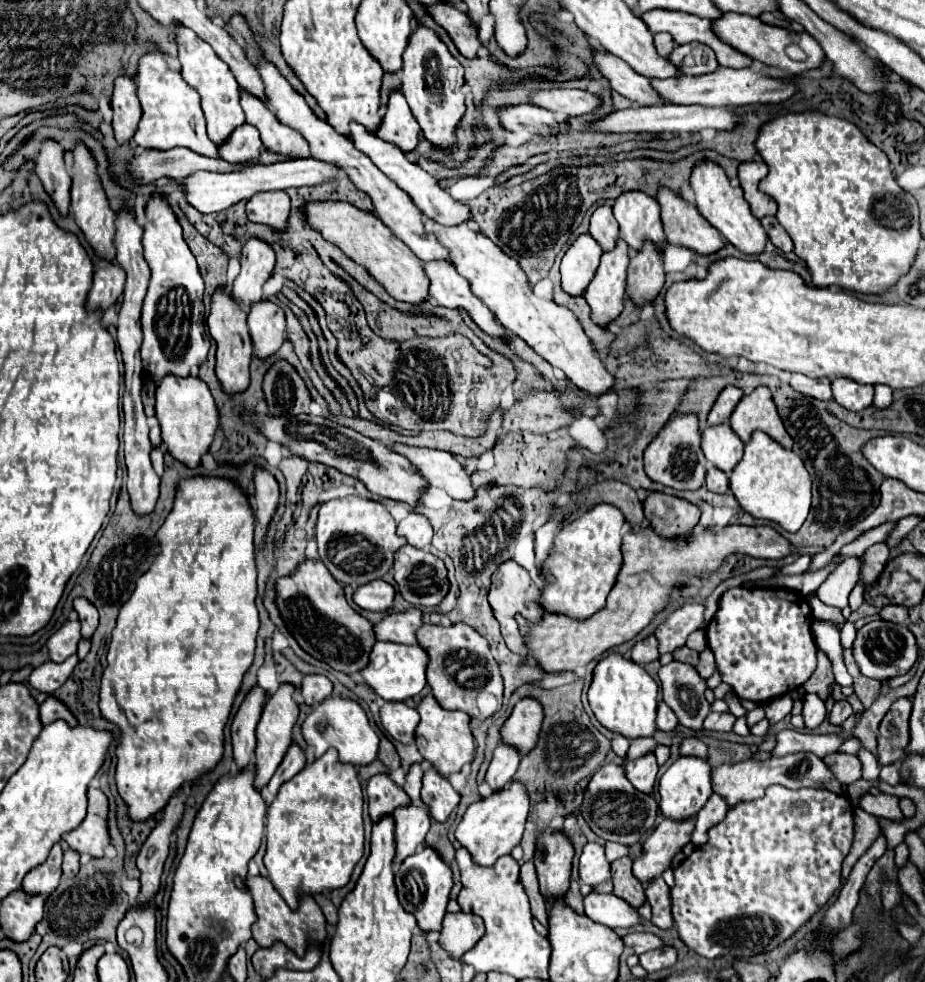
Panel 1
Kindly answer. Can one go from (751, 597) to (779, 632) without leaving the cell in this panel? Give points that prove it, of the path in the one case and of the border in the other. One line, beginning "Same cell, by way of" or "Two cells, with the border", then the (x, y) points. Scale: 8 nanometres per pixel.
Same cell, by way of (777, 632)

